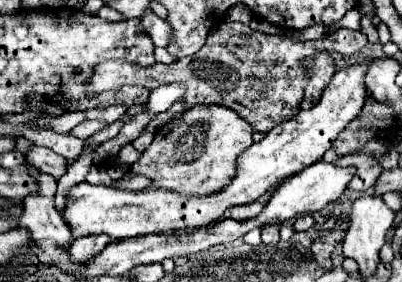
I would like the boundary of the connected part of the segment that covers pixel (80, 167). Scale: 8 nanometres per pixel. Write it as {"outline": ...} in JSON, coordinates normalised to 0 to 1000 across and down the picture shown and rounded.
{"outline":[[[214,539],[201,553],[201,564],[174,585],[167,610],[144,635],[134,734],[149,759],[157,762],[169,677],[211,638],[229,578],[226,550],[221,539]]]}

